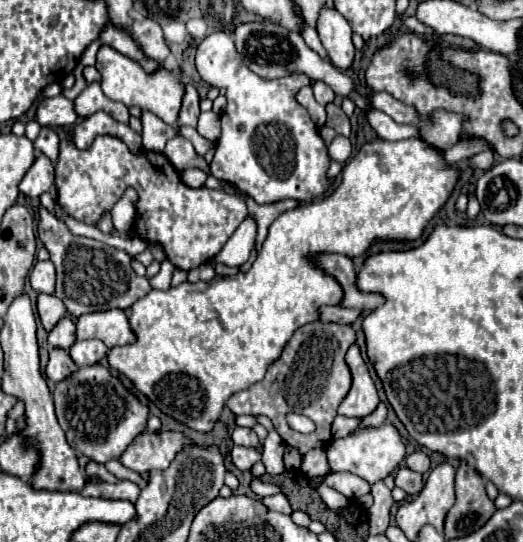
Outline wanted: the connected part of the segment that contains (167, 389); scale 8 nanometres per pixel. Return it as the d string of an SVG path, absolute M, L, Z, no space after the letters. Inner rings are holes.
M372 139L368 143L364 143L360 147L360 151L348 161L348 165L342 167L342 183L334 189L334 193L330 193L328 197L322 197L322 199L316 199L314 203L306 203L302 207L296 207L292 211L286 211L282 213L268 229L268 237L256 257L256 261L252 263L252 267L246 271L246 273L236 273L234 277L214 277L210 283L180 283L178 287L170 287L168 291L156 291L152 289L148 295L144 295L142 299L138 299L134 305L132 305L132 315L130 315L130 325L134 329L134 333L138 335L138 341L132 343L132 345L126 345L126 347L114 347L108 351L108 363L112 369L118 369L122 375L126 375L134 385L136 389L140 389L152 403L156 403L164 413L168 413L170 417L174 417L176 421L196 429L196 431L212 431L214 423L218 421L220 413L222 413L222 407L226 403L226 399L230 395L234 395L236 391L242 391L254 383L258 383L260 379L264 379L266 375L266 369L276 361L280 359L282 355L282 349L286 347L288 339L292 337L292 333L306 325L306 323L312 323L318 319L318 309L324 307L324 305L340 305L342 299L344 299L344 291L340 287L340 283L326 275L318 265L316 265L316 259L314 255L316 253L344 253L346 257L358 257L358 255L364 255L368 251L368 247L374 243L374 241L416 241L422 237L424 233L424 227L430 223L430 219L438 213L438 209L444 207L444 203L448 201L448 197L452 195L458 179L460 179L462 171L448 165L444 161L444 155L440 149L428 145L424 139L402 139L402 141L386 141L386 139Z

